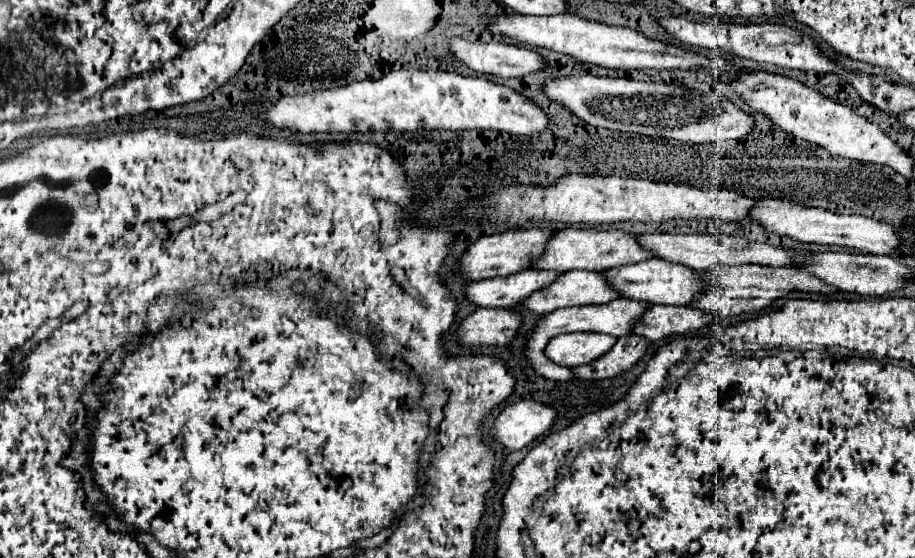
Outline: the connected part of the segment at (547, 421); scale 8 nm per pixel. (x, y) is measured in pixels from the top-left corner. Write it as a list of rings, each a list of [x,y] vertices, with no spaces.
[[[521,400],[509,404],[493,422],[493,438],[509,450],[521,450],[551,428],[555,412],[539,402]]]

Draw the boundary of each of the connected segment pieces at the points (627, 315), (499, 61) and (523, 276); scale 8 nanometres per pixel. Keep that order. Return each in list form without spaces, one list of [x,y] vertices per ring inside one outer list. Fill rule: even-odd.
[[[615,300],[615,302],[607,302],[607,304],[595,304],[595,306],[575,306],[575,308],[563,308],[563,310],[555,310],[551,314],[545,314],[543,318],[539,318],[531,330],[531,334],[527,336],[527,348],[525,348],[525,356],[529,360],[529,366],[533,368],[535,374],[543,376],[543,378],[551,378],[551,380],[569,380],[573,378],[573,372],[569,368],[557,366],[551,360],[547,360],[547,356],[543,354],[547,342],[553,336],[559,334],[567,334],[567,332],[601,332],[601,334],[609,334],[609,336],[625,336],[631,334],[631,326],[639,320],[639,316],[645,312],[649,304],[647,302],[637,302],[637,300]]]
[[[453,38],[449,42],[451,54],[467,68],[501,78],[519,78],[535,70],[545,68],[543,58],[529,50],[501,42],[469,42],[465,38]]]
[[[523,270],[505,278],[469,282],[463,292],[467,302],[477,308],[511,308],[535,290],[551,284],[557,276],[551,270]]]

